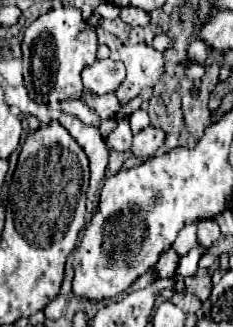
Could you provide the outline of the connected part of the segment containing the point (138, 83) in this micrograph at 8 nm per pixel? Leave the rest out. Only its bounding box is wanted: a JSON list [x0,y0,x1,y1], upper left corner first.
[115,24,165,101]

